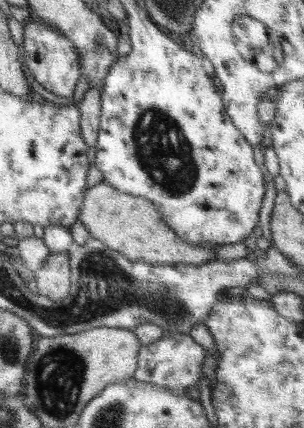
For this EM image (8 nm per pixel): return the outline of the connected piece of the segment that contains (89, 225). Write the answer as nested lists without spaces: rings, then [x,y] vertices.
[[[101,181],[85,192],[79,220],[90,236],[133,261],[144,261],[154,265],[202,265],[214,261],[216,247],[212,243],[190,245],[182,241],[174,231],[162,221],[156,205],[144,197],[123,193],[106,181]]]

